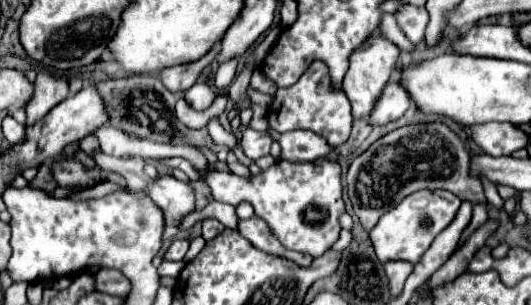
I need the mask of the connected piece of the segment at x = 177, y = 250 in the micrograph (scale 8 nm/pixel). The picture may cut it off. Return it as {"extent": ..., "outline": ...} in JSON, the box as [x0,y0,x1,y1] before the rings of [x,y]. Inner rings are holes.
{"extent":[164,239,190,261],"outline":[[[176,239],[176,241],[168,247],[164,259],[166,259],[166,261],[182,261],[182,257],[184,257],[186,251],[188,251],[188,245],[190,245],[190,243],[188,243],[186,239]]]}

